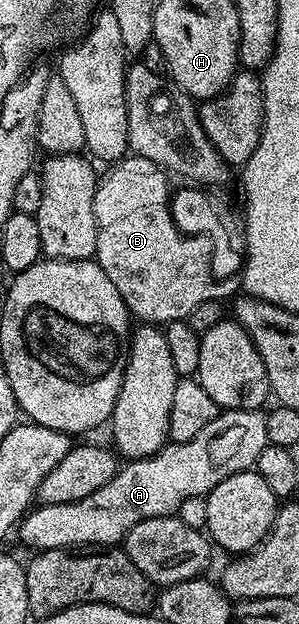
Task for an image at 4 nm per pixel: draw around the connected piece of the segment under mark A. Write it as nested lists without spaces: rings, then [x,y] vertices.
[[[226,409],[218,412],[217,417],[211,419],[211,423],[207,423],[207,427],[199,431],[199,435],[195,435],[195,439],[178,445],[167,443],[151,457],[126,460],[118,468],[116,475],[103,487],[99,487],[99,491],[87,495],[87,499],[58,505],[38,504],[30,508],[19,522],[21,541],[25,545],[30,545],[33,551],[120,546],[124,542],[127,531],[131,531],[135,523],[143,523],[143,519],[174,516],[178,507],[183,503],[183,499],[205,497],[215,487],[219,487],[223,479],[236,473],[250,472],[268,444],[265,413],[261,409]]]

